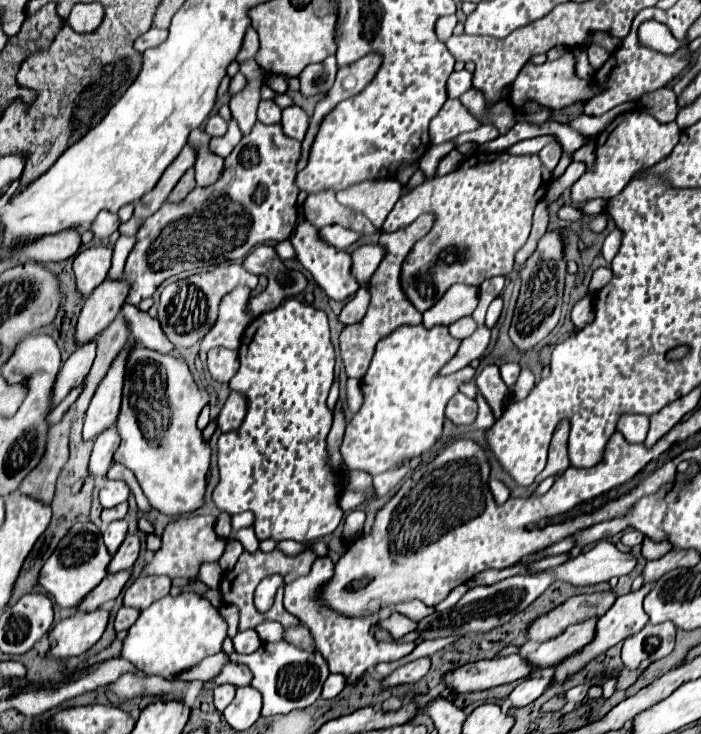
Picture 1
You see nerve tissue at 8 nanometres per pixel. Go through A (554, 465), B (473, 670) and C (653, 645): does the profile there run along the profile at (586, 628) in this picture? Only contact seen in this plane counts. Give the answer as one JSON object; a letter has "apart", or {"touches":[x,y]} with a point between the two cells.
{"A":"apart","B":{"touches":[530,663]},"C":"apart"}

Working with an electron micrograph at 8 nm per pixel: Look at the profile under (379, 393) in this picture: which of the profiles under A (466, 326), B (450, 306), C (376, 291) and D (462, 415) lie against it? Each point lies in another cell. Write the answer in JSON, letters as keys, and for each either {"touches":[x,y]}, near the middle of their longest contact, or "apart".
{"A":{"touches":[452,335]},"B":{"touches":[434,325]},"C":{"touches":[385,337]},"D":{"touches":[447,404]}}

